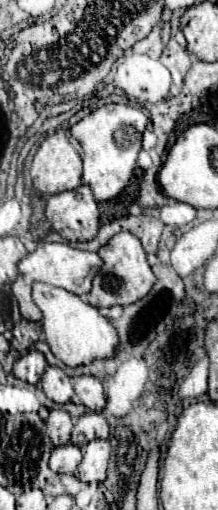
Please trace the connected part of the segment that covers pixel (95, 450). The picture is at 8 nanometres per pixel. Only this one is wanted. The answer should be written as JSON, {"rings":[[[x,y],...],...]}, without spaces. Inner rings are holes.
{"rings":[[[93,439],[83,447],[83,459],[77,467],[77,477],[83,483],[103,483],[107,463],[111,457],[111,445],[105,439]]]}

